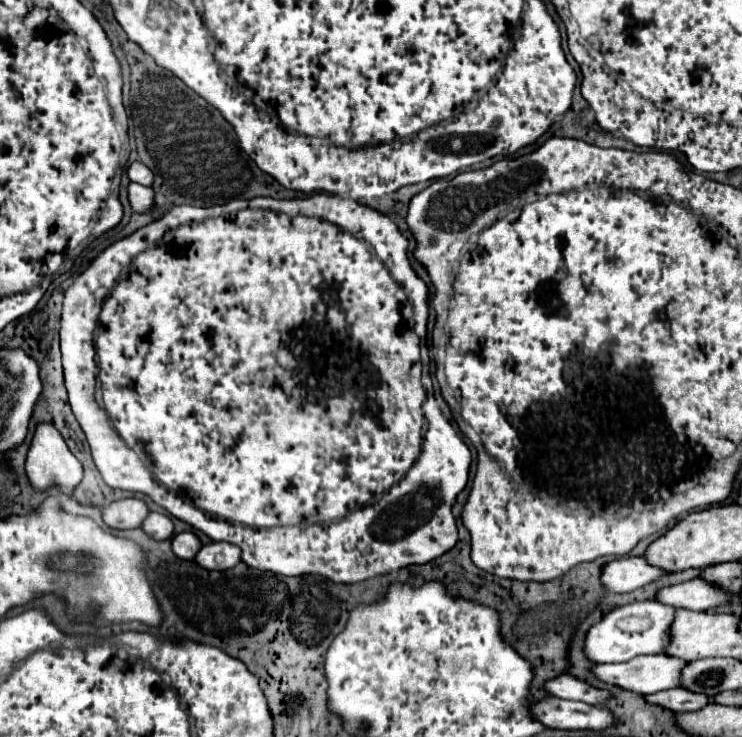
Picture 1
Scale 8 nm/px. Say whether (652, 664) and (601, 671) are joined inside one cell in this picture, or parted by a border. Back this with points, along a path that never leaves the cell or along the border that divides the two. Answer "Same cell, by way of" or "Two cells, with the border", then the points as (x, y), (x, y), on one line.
Same cell, by way of (646, 670)

